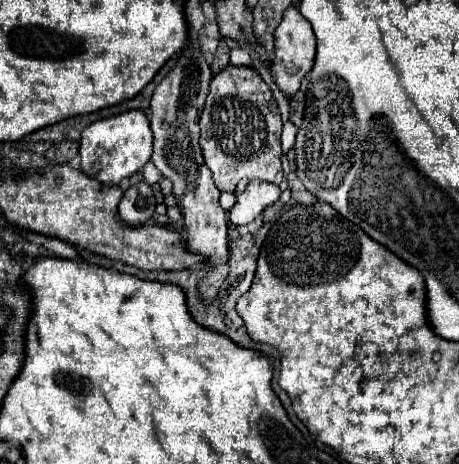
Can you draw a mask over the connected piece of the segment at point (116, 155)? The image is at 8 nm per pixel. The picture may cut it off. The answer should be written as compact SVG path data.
M128 110L110 118L96 120L84 128L82 138L80 138L80 160L82 160L80 168L86 176L96 178L104 186L120 184L122 178L128 178L134 172L142 170L144 164L150 160L150 156L152 156L152 130L148 128L148 116L144 114L144 110Z

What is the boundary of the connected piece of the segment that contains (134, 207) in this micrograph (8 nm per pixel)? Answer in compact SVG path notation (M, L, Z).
M138 182L124 192L124 198L118 206L120 216L128 224L144 224L152 218L156 208L154 190L146 182Z

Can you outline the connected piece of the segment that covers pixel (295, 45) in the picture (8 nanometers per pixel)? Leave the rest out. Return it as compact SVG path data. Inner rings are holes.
M288 6L284 10L282 22L274 30L274 42L276 42L276 54L272 60L272 76L280 90L290 98L298 88L302 78L312 70L314 66L314 54L316 54L316 38L312 32L312 26L304 16L300 16L300 10L296 6Z

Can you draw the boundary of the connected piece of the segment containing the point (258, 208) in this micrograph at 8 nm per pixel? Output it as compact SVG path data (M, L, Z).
M250 180L246 190L236 196L236 204L230 208L230 222L234 226L250 224L262 210L280 198L280 188L264 180Z

